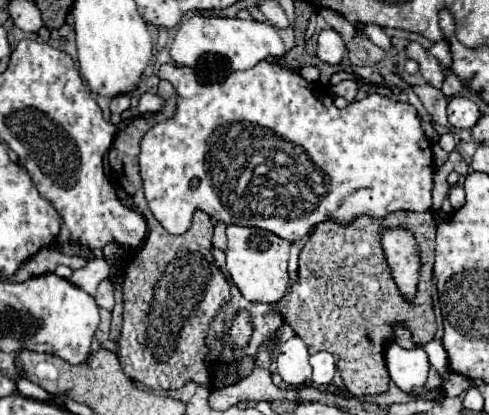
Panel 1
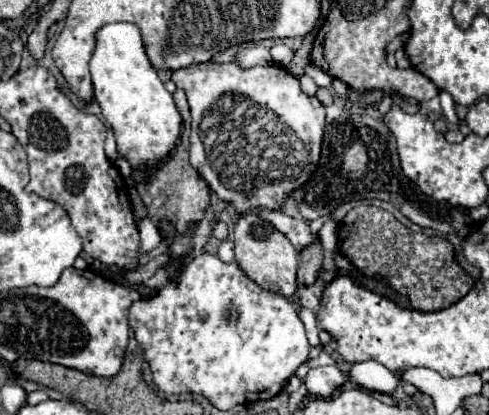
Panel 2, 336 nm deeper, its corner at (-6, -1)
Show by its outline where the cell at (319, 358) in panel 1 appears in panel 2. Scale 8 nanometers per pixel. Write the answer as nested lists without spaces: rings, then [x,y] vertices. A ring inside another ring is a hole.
[[[335,365],[309,369],[309,373],[305,377],[305,385],[309,389],[309,395],[313,395],[313,397],[329,397],[343,383],[345,383],[345,375]]]

